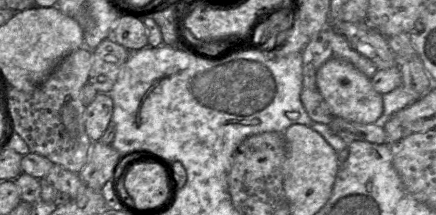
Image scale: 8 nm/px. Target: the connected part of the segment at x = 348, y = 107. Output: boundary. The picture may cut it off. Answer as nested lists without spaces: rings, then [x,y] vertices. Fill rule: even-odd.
[[[329,59],[317,71],[316,83],[334,117],[361,124],[382,122],[382,95],[374,90],[371,79],[352,64],[341,59]]]

